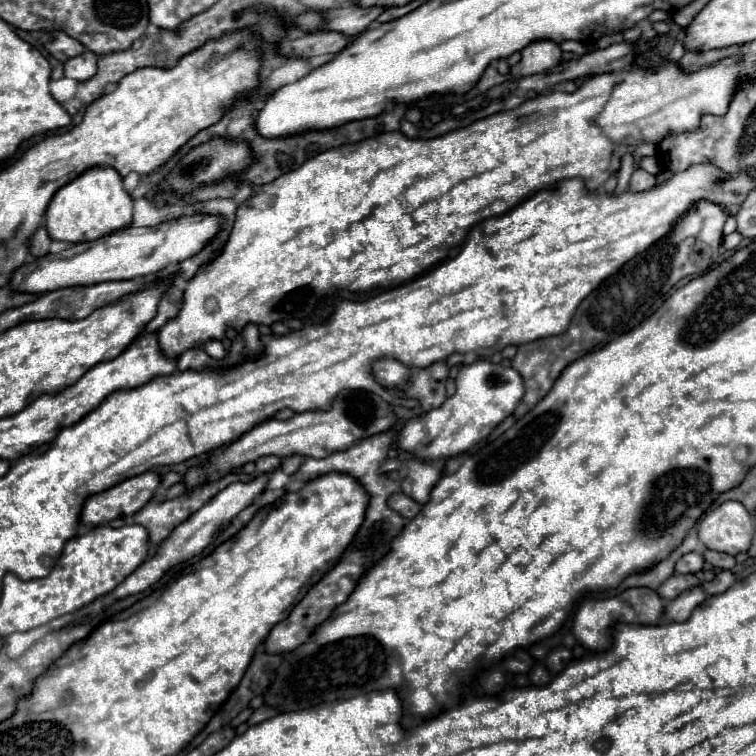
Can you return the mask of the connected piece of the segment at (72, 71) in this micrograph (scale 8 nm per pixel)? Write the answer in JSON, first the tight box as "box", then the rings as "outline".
{"box":[65,51,97,81],"outline":[[[91,51],[81,53],[81,57],[73,57],[65,63],[65,77],[75,81],[87,81],[97,71],[97,55]]]}

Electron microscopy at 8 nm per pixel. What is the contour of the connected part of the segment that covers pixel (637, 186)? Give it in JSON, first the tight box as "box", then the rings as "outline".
{"box":[629,169,655,191],"outline":[[[635,169],[635,173],[631,175],[631,183],[629,183],[629,191],[647,191],[655,185],[655,175],[647,173],[645,169]]]}

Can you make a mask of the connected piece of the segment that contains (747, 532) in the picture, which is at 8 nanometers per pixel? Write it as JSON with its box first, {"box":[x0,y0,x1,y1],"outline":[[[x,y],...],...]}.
{"box":[697,501,755,555],"outline":[[[725,501],[713,511],[705,513],[697,525],[699,539],[707,549],[737,555],[749,549],[755,523],[739,501]]]}

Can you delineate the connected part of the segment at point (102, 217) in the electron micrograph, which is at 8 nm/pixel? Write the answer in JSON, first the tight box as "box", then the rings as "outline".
{"box":[45,167,133,243],"outline":[[[93,167],[53,195],[45,213],[45,227],[49,237],[55,241],[85,243],[129,227],[131,215],[133,199],[123,189],[121,175],[111,167]]]}

